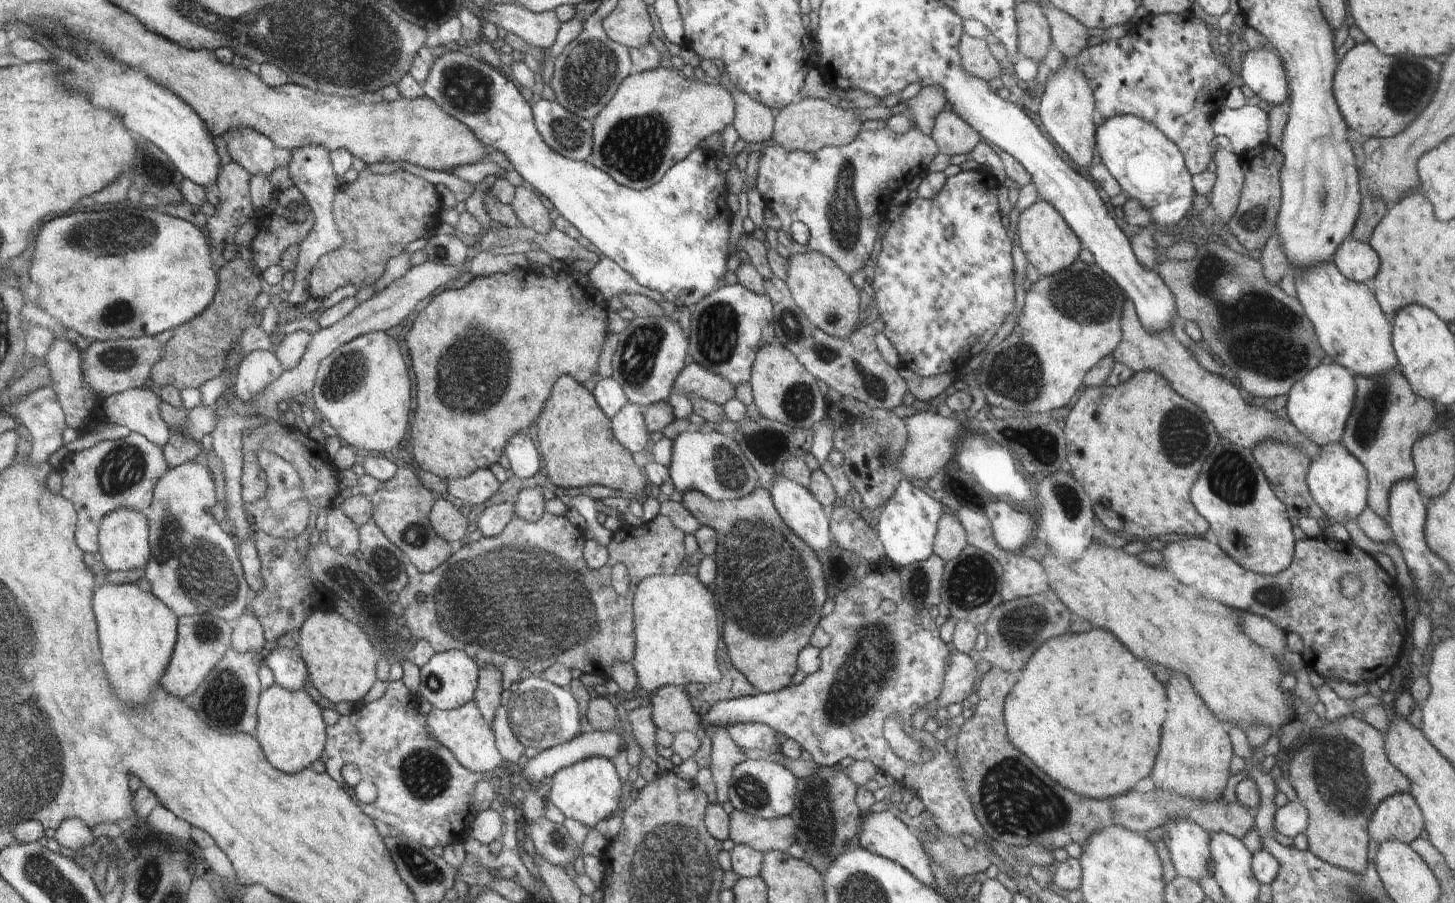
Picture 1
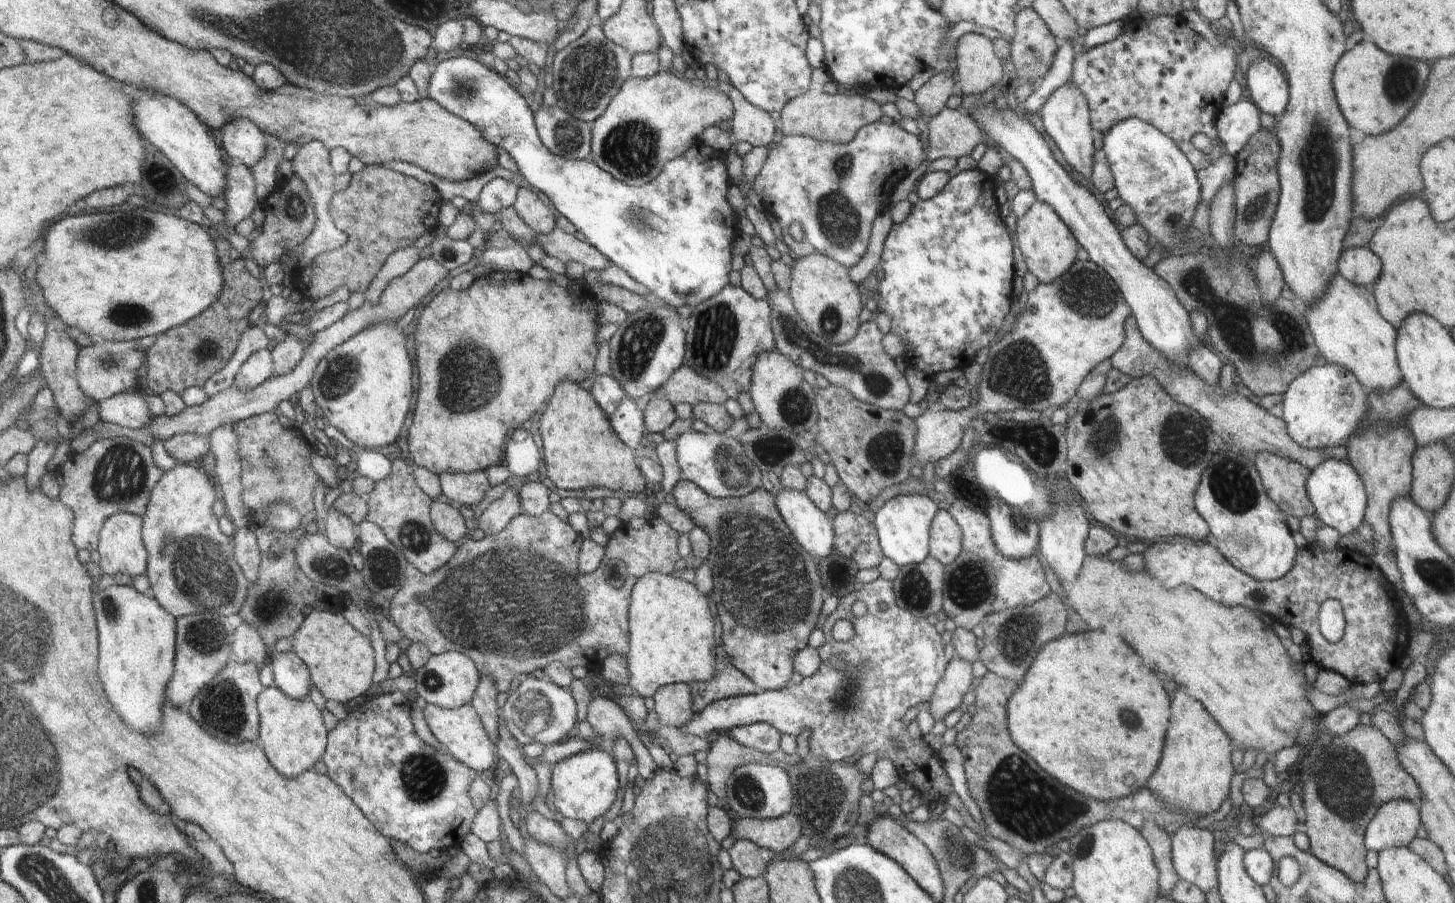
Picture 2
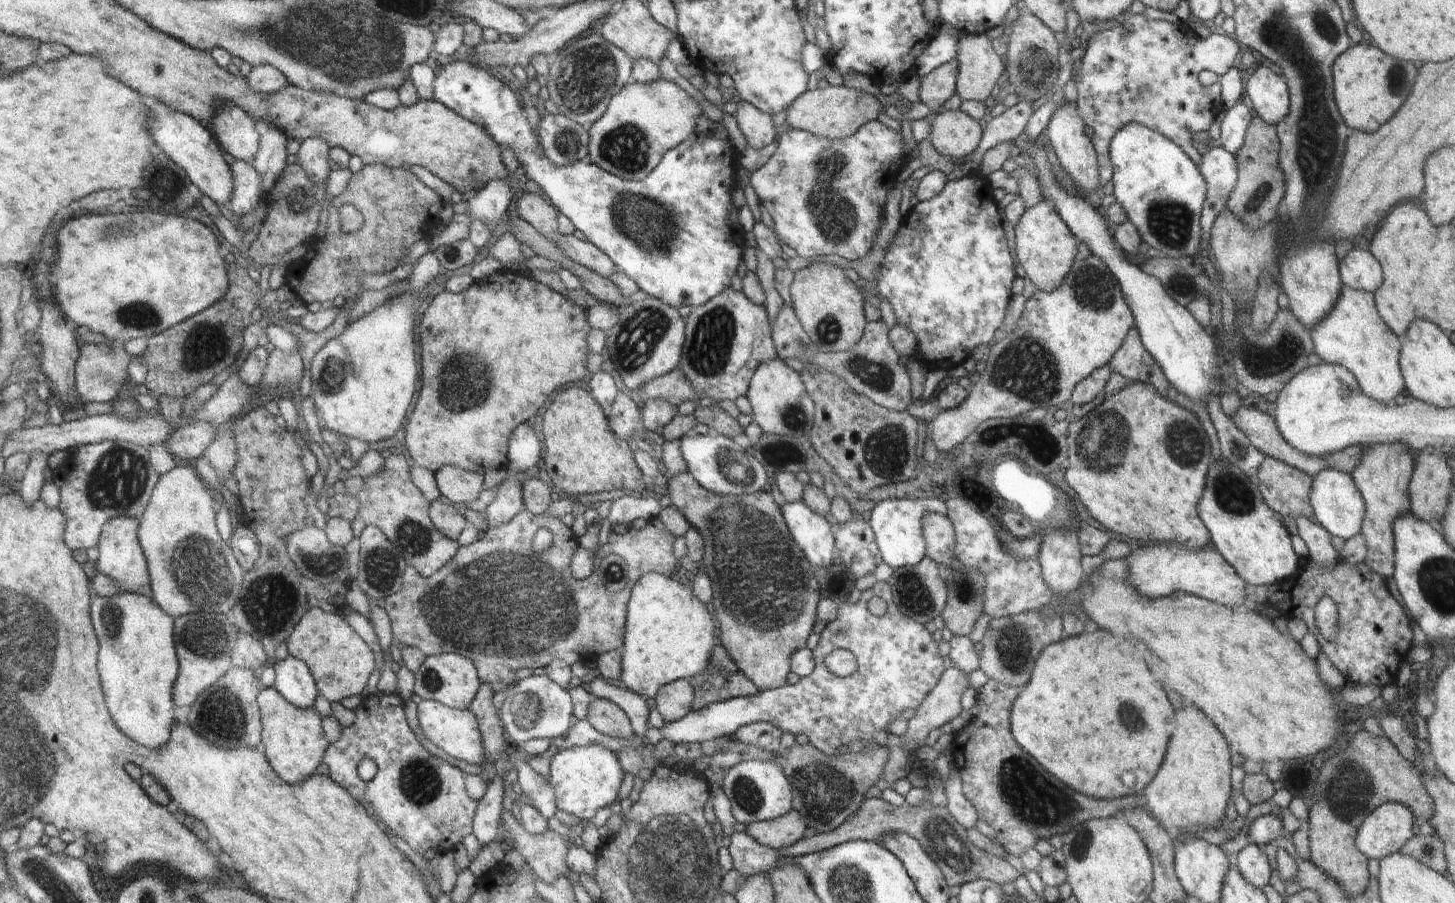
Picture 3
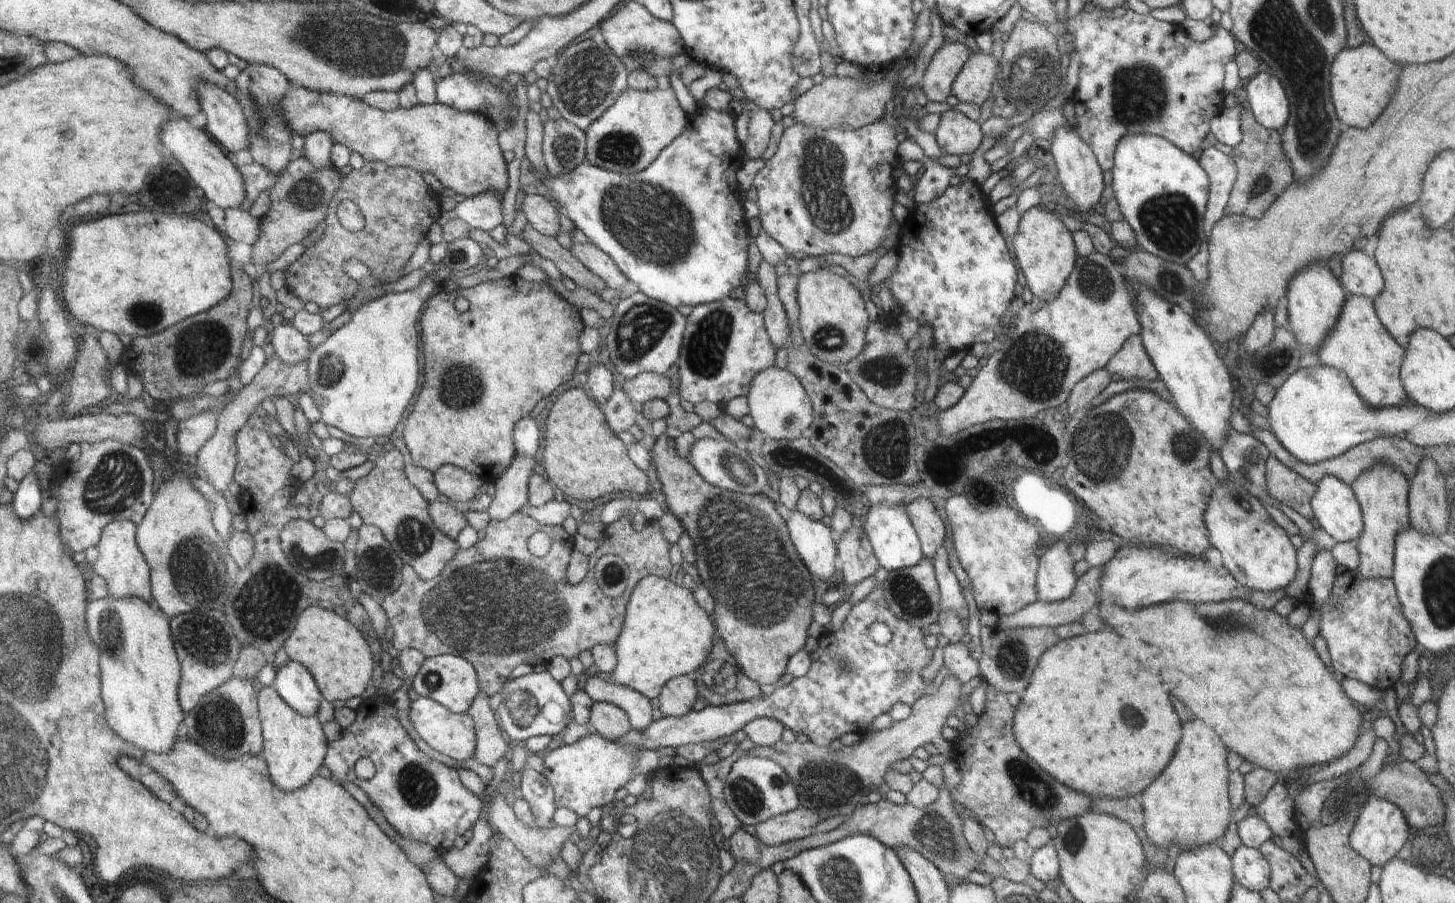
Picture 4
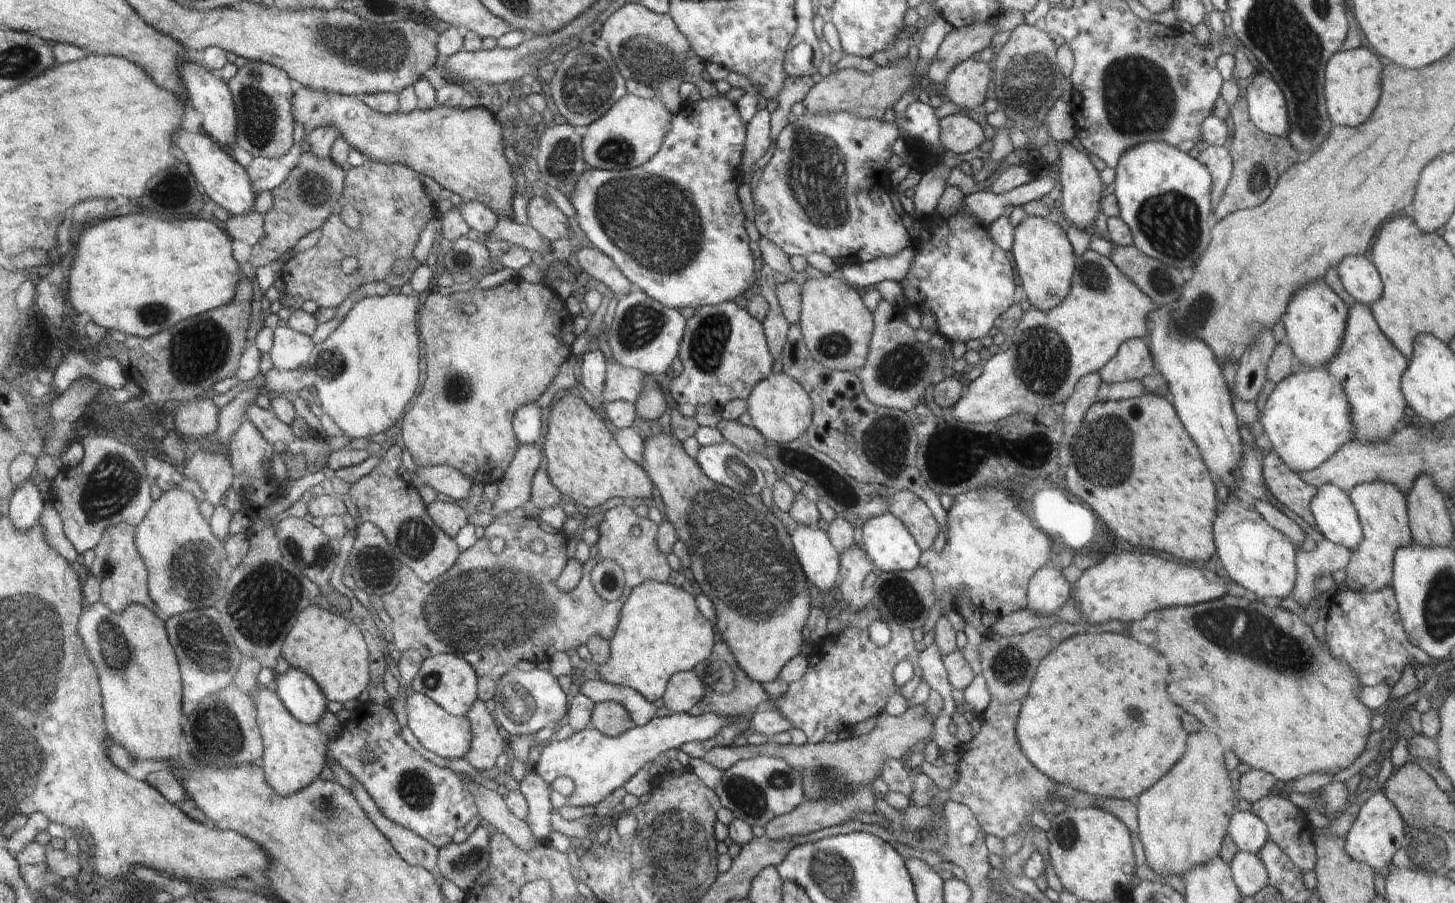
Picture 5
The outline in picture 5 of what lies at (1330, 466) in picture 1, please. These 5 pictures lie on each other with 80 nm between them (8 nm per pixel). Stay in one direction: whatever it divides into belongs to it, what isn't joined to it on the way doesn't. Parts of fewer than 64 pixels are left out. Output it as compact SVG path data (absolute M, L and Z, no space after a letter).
M1323 484L1322 488L1317 490L1315 498L1310 502L1310 510L1315 520L1315 527L1326 540L1336 545L1344 546L1346 550L1353 551L1356 546L1363 542L1363 530L1359 522L1356 508L1350 502L1349 494L1336 488L1336 484Z

